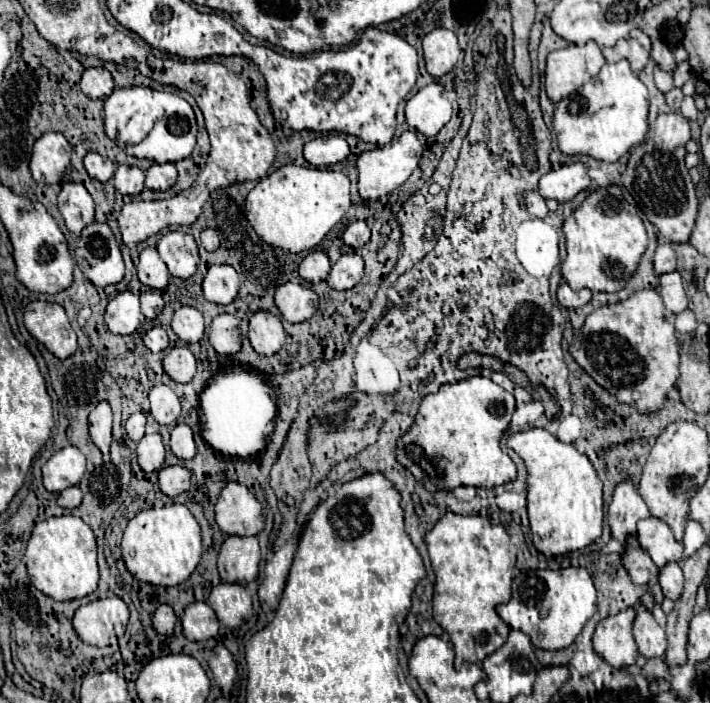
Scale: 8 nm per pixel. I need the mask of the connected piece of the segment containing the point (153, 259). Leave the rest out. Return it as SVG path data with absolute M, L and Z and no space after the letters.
M147 247L141 251L137 275L139 275L139 281L151 289L165 289L167 287L169 271L155 247Z

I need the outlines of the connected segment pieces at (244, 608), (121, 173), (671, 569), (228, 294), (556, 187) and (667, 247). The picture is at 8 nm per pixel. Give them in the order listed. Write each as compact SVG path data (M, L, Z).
M219 583L209 593L207 603L213 607L223 627L241 627L251 617L251 597L243 585Z
M119 165L113 175L113 185L121 195L139 195L145 189L145 173L139 167Z
M671 563L665 565L659 573L659 585L663 589L663 595L669 599L679 599L683 593L683 571L679 567L679 563Z
M211 265L203 279L205 299L217 305L231 303L239 293L239 277L231 265Z
M583 163L563 165L561 169L553 169L539 181L539 193L545 199L555 199L559 203L571 201L577 193L585 191L591 185L587 175L587 167Z
M659 243L655 251L655 271L657 275L669 273L675 267L675 249L671 243Z

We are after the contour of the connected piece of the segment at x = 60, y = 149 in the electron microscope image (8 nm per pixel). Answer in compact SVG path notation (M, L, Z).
M45 133L35 141L31 155L31 175L39 185L55 185L61 181L71 161L71 145L63 133Z

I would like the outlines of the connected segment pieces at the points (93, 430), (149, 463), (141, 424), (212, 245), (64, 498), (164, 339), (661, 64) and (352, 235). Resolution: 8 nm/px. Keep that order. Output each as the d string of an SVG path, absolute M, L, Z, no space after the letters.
M101 401L89 415L89 435L101 453L109 453L111 421L113 421L113 415L107 401Z
M159 433L145 435L137 443L137 459L139 459L139 465L141 465L141 469L145 473L159 471L163 467L163 463L165 463L165 447L163 447L163 441L161 441Z
M139 411L139 413L133 413L127 423L125 423L125 431L127 435L137 443L143 435L145 435L145 415Z
M205 229L201 233L201 245L207 249L207 251L215 251L219 247L219 237L213 229Z
M75 485L75 487L69 487L65 491L61 491L57 495L57 503L63 507L63 509L75 509L81 505L81 499L83 499L83 493L81 489Z
M153 327L153 329L149 329L149 331L145 333L143 343L145 343L153 353L161 353L161 351L165 351L165 349L169 347L169 337L167 337L167 333L165 333L163 327Z
M655 39L655 41L653 41L651 59L657 63L657 67L659 67L659 69L669 71L669 73L673 73L673 71L675 71L675 67L677 67L677 61L673 59L673 53L671 53L671 51L669 51L669 47L667 47L663 41L659 41L659 39Z
M355 221L355 223L351 223L351 225L345 229L345 233L343 233L343 243L345 243L347 247L357 249L357 247L363 247L365 243L369 243L369 237L371 237L371 231L369 231L369 227L365 225L365 221Z

